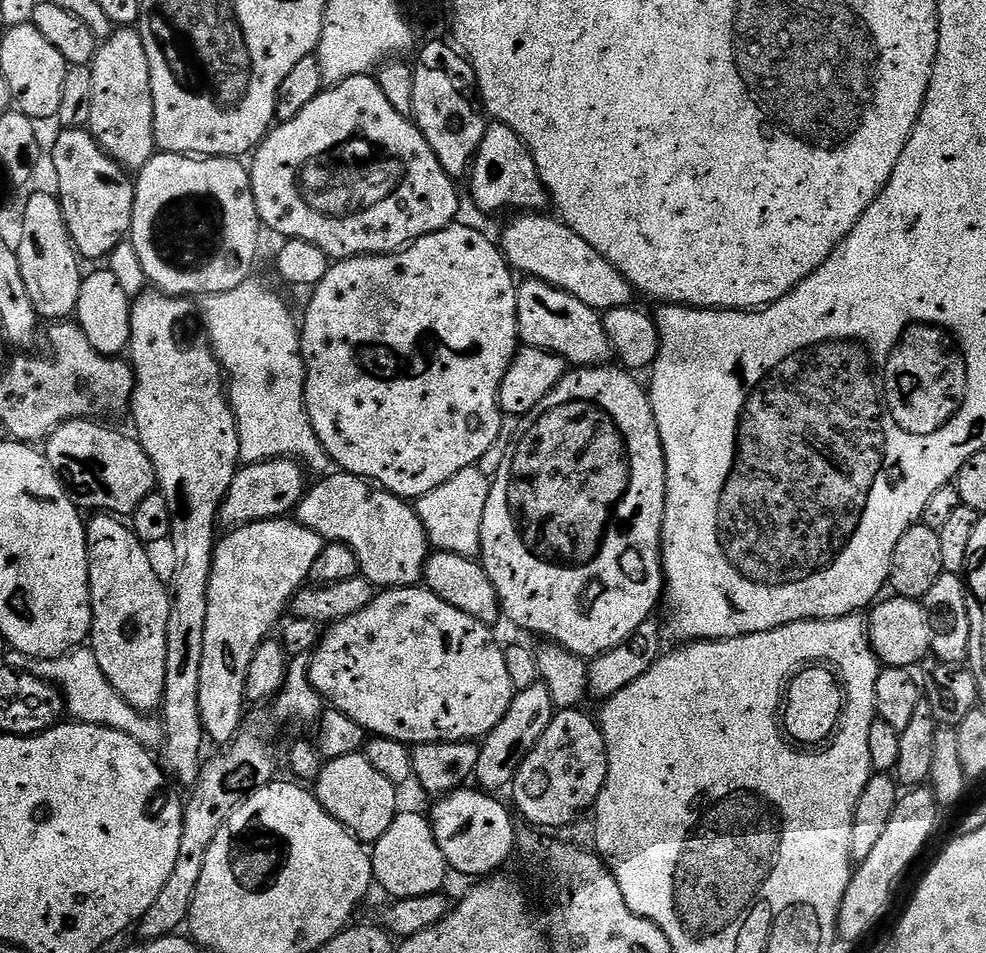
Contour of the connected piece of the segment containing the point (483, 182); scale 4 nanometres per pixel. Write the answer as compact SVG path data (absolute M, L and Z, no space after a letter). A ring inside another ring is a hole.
M492 122L485 127L476 159L472 161L471 180L472 200L484 212L536 214L550 204L548 190L540 180L531 152L520 136L504 124Z

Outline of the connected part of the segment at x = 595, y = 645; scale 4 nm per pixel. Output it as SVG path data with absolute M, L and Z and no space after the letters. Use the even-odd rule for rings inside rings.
M597 366L595 368L576 368L569 371L563 378L562 382L558 382L558 386L554 386L554 390L550 390L550 394L546 394L546 398L542 398L542 402L538 402L538 406L534 406L534 410L530 410L526 415L519 417L516 433L512 436L510 446L506 450L506 458L502 458L502 466L498 466L498 474L491 477L492 489L490 490L490 498L486 498L486 510L484 511L486 518L482 522L482 534L480 535L480 554L479 559L482 561L486 574L490 574L490 582L494 584L494 590L500 599L500 610L505 621L509 620L512 624L517 624L520 628L525 628L528 632L537 632L540 636L545 636L544 640L552 644L561 644L568 652L581 658L591 658L593 656L601 656L610 650L614 650L619 644L625 644L634 634L634 630L638 630L638 626L642 626L642 622L653 619L656 603L659 605L662 600L662 591L664 589L664 565L660 555L660 539L662 538L662 526L664 525L664 507L666 506L666 458L664 457L664 447L660 441L658 434L658 426L656 419L652 413L652 402L648 399L645 385L639 384L635 380L631 371L625 370L623 367L615 366Z

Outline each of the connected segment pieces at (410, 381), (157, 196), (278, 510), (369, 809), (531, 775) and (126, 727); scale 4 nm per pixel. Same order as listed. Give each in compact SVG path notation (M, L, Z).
M453 222L448 227L413 240L398 252L383 256L355 256L349 260L335 261L327 274L311 289L308 309L302 316L300 350L304 353L304 405L308 421L314 426L314 434L326 450L329 461L339 471L371 480L385 492L393 492L409 502L415 502L422 494L430 494L434 486L442 486L458 470L479 465L482 454L490 450L502 423L500 411L500 387L506 370L518 351L518 302L516 301L517 277L495 239L468 224Z
M157 151L156 155L146 162L146 166L139 169L135 177L136 197L134 198L134 214L132 215L132 230L130 243L134 250L138 250L138 262L142 262L145 281L155 286L159 291L169 296L183 296L185 298L207 298L214 294L222 294L226 290L234 290L234 286L242 286L253 275L252 263L256 260L256 251L260 248L260 232L262 225L260 215L256 209L254 194L252 193L252 178L247 167L240 165L236 158L197 158L182 156L179 152Z
M287 458L264 460L260 464L241 467L234 482L230 482L226 498L220 504L219 523L228 524L227 527L233 529L259 520L279 520L295 513L306 491L303 471L305 469L297 461Z
M360 752L327 761L314 781L314 795L326 814L330 814L365 846L376 844L378 838L390 830L390 822L394 822L398 811L396 792L397 785L389 782L383 774L378 774L378 770L374 770Z
M579 707L557 711L552 717L550 726L546 726L546 734L538 738L534 750L522 762L520 773L513 778L510 785L512 800L516 803L515 811L525 816L532 824L540 828L564 828L572 824L584 811L595 805L600 785L608 773L608 755L606 742L600 732L600 725Z
M91 647L74 648L66 655L53 660L39 660L33 656L26 656L19 661L18 667L21 672L34 674L34 678L51 680L53 684L57 685L64 693L66 712L73 721L82 724L105 724L107 728L122 730L126 734L130 734L130 738L134 738L145 746L156 746L161 743L161 721L151 715L134 710L121 698L118 690L114 690L114 686L110 686L106 674L102 674L102 666L98 666L98 658L94 658Z

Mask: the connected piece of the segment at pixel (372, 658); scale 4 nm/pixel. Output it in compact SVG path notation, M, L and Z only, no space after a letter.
M426 587L385 588L373 595L370 606L366 606L364 610L358 610L358 614L350 614L350 618L331 625L321 635L320 643L317 644L316 651L312 653L312 665L308 668L310 682L320 691L320 695L331 707L346 714L346 718L354 718L354 722L358 722L358 726L372 736L394 738L409 746L442 742L443 740L476 742L492 732L494 726L498 726L498 722L502 722L514 695L510 673L506 670L504 648L492 637L492 632L493 629L489 625L470 618L470 614L462 614L462 610L454 610L454 606L450 606L450 602L442 602L442 598L438 598L438 594L434 594Z

